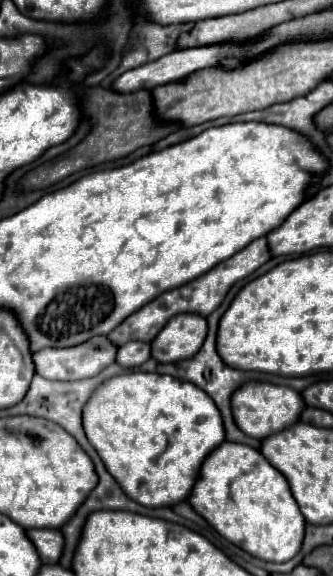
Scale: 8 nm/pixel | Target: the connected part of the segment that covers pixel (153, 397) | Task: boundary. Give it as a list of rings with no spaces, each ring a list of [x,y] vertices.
[[[126,373],[104,381],[98,393],[90,397],[82,423],[88,441],[96,447],[108,473],[122,485],[122,491],[132,501],[144,507],[174,507],[188,501],[202,463],[226,439],[222,415],[202,389],[158,373]]]

